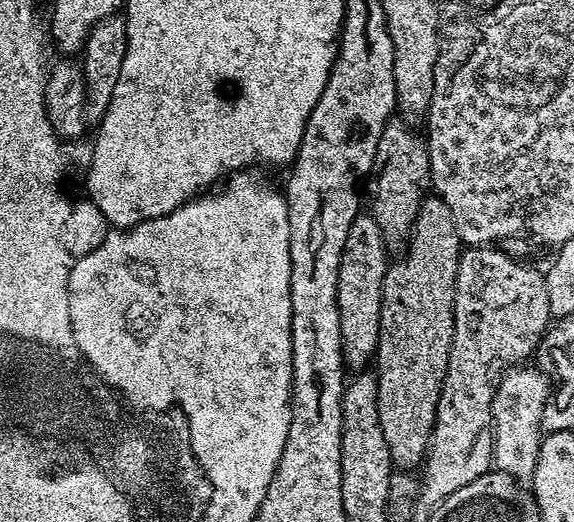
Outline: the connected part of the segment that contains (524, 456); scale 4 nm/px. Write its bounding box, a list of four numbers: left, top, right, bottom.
[492,368,552,481]

